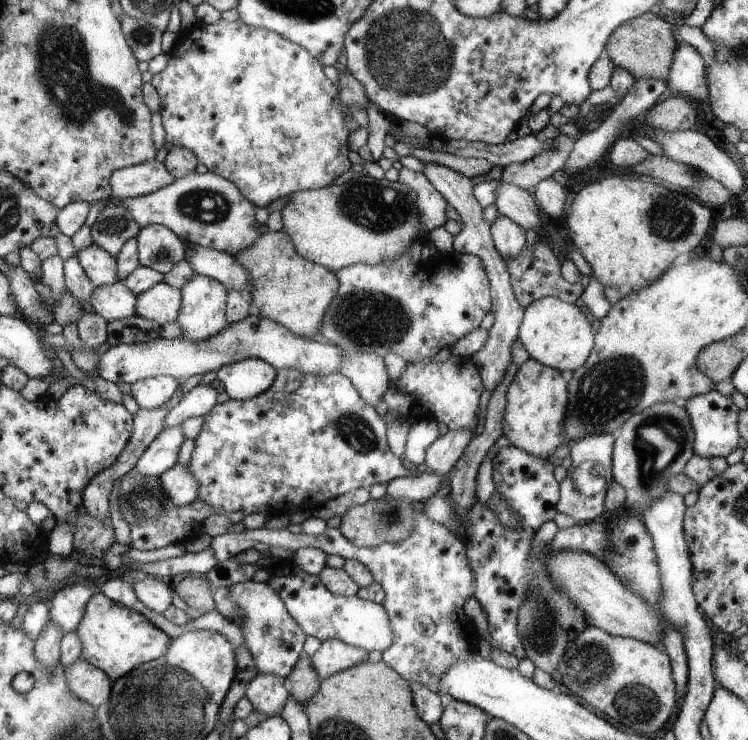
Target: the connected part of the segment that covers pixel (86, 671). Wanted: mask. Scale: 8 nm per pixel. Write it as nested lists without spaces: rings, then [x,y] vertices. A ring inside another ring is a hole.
[[[80,658],[74,664],[66,666],[65,674],[70,690],[78,698],[85,699],[86,702],[90,702],[96,707],[108,702],[113,682],[103,670],[96,668],[88,660]]]

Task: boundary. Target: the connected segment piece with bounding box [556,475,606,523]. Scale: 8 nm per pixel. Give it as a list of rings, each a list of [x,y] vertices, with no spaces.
[[[566,476],[559,483],[561,495],[556,503],[556,510],[566,514],[576,523],[586,523],[589,520],[602,519],[606,515],[605,490],[601,490],[593,496],[581,495],[573,485],[572,476]]]

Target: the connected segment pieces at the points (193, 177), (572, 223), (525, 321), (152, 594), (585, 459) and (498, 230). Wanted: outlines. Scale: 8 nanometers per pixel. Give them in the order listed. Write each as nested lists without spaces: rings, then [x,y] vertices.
[[[210,171],[204,174],[188,173],[173,185],[144,196],[124,198],[124,200],[110,196],[106,204],[107,206],[120,204],[126,210],[130,210],[130,214],[141,228],[160,224],[173,230],[186,245],[196,244],[231,255],[250,248],[258,240],[258,236],[262,236],[260,224],[254,217],[256,206],[246,200],[246,196],[230,180]]]
[[[624,172],[621,174],[612,174],[612,176],[606,176],[602,180],[594,180],[592,184],[584,186],[582,190],[579,190],[574,195],[570,206],[570,212],[566,215],[565,226],[568,227],[569,242],[572,242],[575,247],[578,248],[582,256],[588,261],[592,269],[592,275],[594,278],[604,286],[604,288],[613,287],[618,289],[619,286],[624,286],[629,291],[644,290],[646,286],[652,286],[654,282],[658,282],[667,273],[666,268],[672,264],[674,258],[678,258],[680,254],[688,256],[700,242],[702,238],[708,234],[708,228],[710,228],[710,220],[712,218],[712,212],[704,206],[704,203],[698,204],[694,198],[690,198],[686,192],[672,192],[670,189],[662,188],[662,185],[657,185],[652,182],[644,182],[640,177],[634,176],[634,174],[628,174]]]
[[[554,297],[541,298],[524,309],[518,340],[533,359],[561,372],[580,369],[596,346],[592,324],[586,314],[575,304],[562,302],[562,299]]]
[[[146,577],[144,580],[136,580],[132,586],[138,600],[154,612],[163,613],[172,605],[173,584],[166,584],[158,578]]]
[[[614,433],[606,434],[590,434],[582,440],[572,440],[568,442],[568,455],[572,458],[571,466],[577,468],[580,463],[585,463],[589,466],[590,462],[594,462],[594,466],[599,471],[604,470],[604,476],[607,478],[607,484],[613,482],[612,466],[612,451],[615,441]]]
[[[500,215],[491,224],[491,237],[503,259],[516,258],[526,244],[526,230],[508,216]]]

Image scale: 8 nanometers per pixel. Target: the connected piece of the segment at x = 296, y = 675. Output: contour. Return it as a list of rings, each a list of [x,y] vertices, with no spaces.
[[[308,655],[302,656],[302,660],[298,661],[296,668],[286,678],[289,693],[302,705],[309,702],[310,698],[318,692],[321,680],[320,676],[316,674]]]

